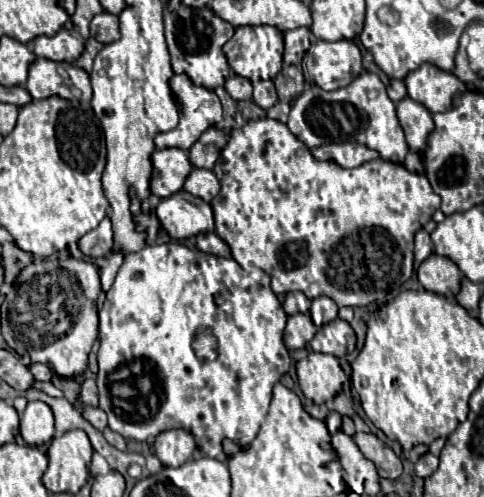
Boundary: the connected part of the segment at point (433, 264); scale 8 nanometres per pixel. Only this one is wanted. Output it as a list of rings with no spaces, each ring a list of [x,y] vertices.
[[[431,254],[417,268],[417,276],[419,276],[421,286],[429,292],[437,292],[447,298],[453,298],[459,292],[461,272],[459,272],[457,264],[445,256]]]

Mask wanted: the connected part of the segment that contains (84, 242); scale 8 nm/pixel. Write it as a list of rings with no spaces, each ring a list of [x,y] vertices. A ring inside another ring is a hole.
[[[103,218],[95,230],[87,232],[79,240],[79,250],[91,258],[103,258],[111,252],[111,248],[113,248],[113,230],[109,218]]]

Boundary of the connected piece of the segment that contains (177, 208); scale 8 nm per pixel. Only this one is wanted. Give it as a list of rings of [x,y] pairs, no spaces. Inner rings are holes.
[[[181,190],[177,192],[175,196],[169,196],[169,198],[163,198],[157,208],[155,208],[163,228],[167,230],[169,236],[173,238],[191,238],[191,236],[197,236],[199,232],[213,232],[215,230],[215,224],[213,224],[213,210],[207,202],[203,202],[201,198]]]

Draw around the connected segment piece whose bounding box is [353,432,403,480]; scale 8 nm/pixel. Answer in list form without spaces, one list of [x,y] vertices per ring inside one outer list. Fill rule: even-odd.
[[[355,432],[353,442],[361,450],[361,454],[375,464],[381,478],[395,480],[401,476],[403,464],[399,456],[395,456],[395,452],[379,436],[375,436],[373,432]]]

